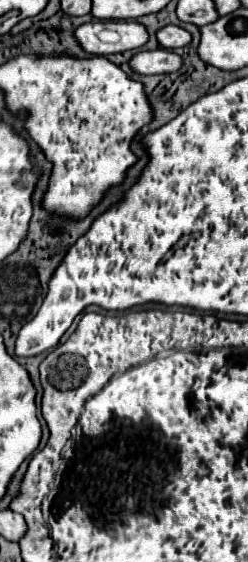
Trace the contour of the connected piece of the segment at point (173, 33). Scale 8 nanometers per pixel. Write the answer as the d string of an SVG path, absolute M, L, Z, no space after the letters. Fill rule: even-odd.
M168 25L156 33L156 39L162 49L178 49L178 47L184 47L190 43L190 33L184 31L182 27Z

